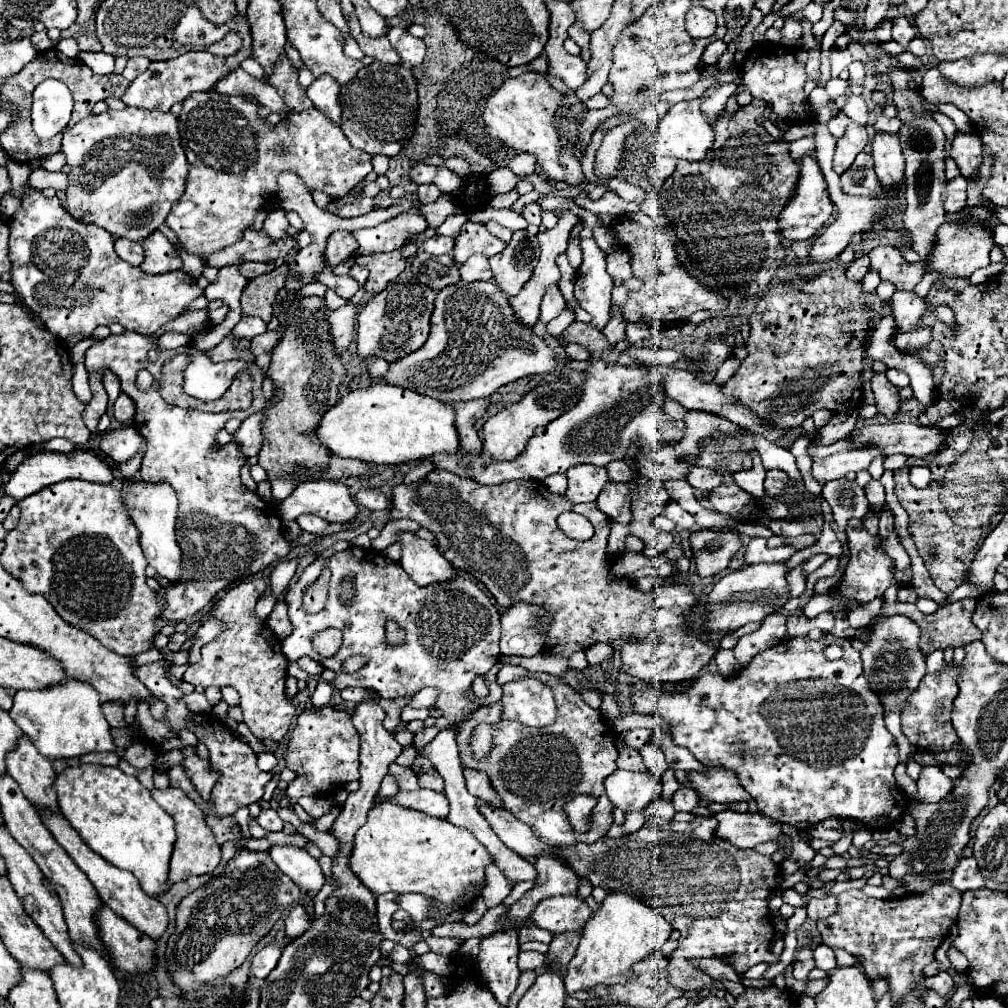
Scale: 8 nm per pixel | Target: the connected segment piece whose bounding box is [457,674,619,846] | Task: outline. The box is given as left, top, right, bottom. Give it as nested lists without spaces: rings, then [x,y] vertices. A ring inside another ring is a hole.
[[[539,674],[537,680],[545,682],[553,698],[557,702],[557,718],[551,726],[545,728],[525,728],[517,722],[497,720],[495,722],[495,706],[483,706],[467,722],[463,722],[457,732],[457,746],[461,754],[461,762],[465,766],[475,766],[477,770],[487,772],[493,788],[503,798],[505,810],[509,810],[515,818],[533,826],[533,832],[551,846],[573,846],[573,842],[597,842],[603,838],[613,824],[613,804],[609,802],[603,780],[617,770],[615,760],[619,756],[613,734],[601,712],[587,706],[583,698],[567,684],[549,674]],[[477,724],[493,724],[493,750],[483,760],[473,759],[469,742]],[[577,794],[591,794],[597,798],[597,806],[591,814],[591,830],[585,834],[575,834],[565,812],[563,804],[575,798]]]

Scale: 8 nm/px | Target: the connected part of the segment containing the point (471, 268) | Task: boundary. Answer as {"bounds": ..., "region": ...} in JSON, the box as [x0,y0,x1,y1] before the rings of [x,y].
{"bounds":[461,256,493,282],"region":[[[471,256],[465,264],[461,264],[463,282],[477,282],[477,280],[491,280],[491,278],[493,278],[493,272],[485,256]]]}

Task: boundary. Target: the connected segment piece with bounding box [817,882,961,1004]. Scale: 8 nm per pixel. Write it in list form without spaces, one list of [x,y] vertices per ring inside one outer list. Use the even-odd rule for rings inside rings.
[[[937,884],[925,894],[895,896],[897,900],[869,898],[861,890],[847,890],[839,894],[837,914],[819,920],[819,934],[823,944],[837,950],[843,948],[863,958],[863,970],[869,978],[885,976],[893,1002],[901,1002],[903,994],[917,988],[917,982],[925,976],[921,970],[935,960],[937,946],[945,940],[949,928],[957,920],[961,906],[961,892],[951,884]]]

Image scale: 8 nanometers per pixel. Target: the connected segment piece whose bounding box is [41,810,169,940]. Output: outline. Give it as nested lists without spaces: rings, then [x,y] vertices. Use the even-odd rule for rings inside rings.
[[[41,812],[41,818],[43,818],[43,824],[51,830],[51,834],[55,836],[55,840],[67,850],[67,854],[73,858],[73,862],[87,874],[87,878],[93,882],[97,894],[101,896],[103,904],[107,908],[111,908],[115,914],[119,914],[123,920],[127,920],[131,926],[135,926],[137,930],[141,930],[143,934],[147,934],[149,938],[153,940],[159,940],[165,930],[167,930],[167,924],[169,924],[169,916],[167,916],[167,910],[165,906],[157,900],[157,898],[151,898],[147,896],[137,878],[131,874],[131,872],[125,872],[125,870],[119,870],[117,866],[109,864],[107,860],[103,860],[101,856],[97,856],[81,838],[79,834],[71,828],[71,824],[61,816],[61,814],[53,814],[53,812]]]

